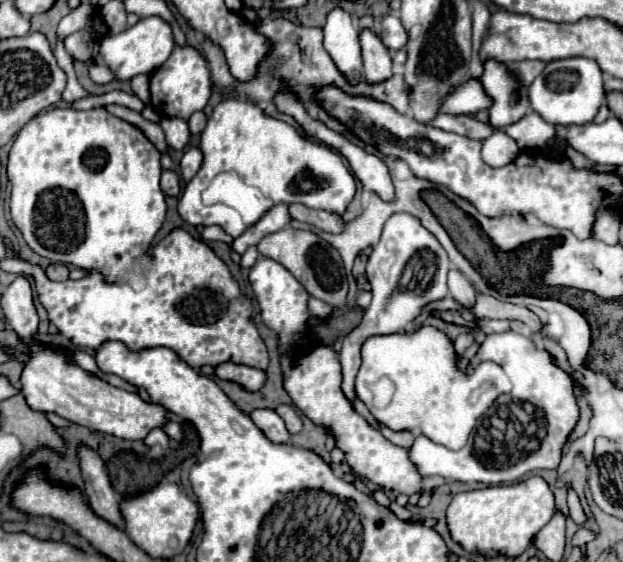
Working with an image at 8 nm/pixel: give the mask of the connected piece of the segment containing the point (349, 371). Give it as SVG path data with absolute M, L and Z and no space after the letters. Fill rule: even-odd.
M397 212L393 214L385 226L379 244L373 248L369 260L367 260L367 278L373 286L373 300L371 306L365 310L365 316L361 324L351 330L343 338L343 348L341 348L341 366L343 366L343 392L349 400L355 396L355 376L361 364L361 344L371 338L371 336L385 336L385 334L395 334L395 332L405 332L409 324L421 314L421 310L435 302L447 298L447 272L451 270L451 260L445 252L445 248L423 228L421 220L417 216L411 216L409 212ZM393 242L393 248L387 248L387 244ZM419 256L419 294L415 294L415 288L407 288L409 284L403 284L403 274L411 258Z

